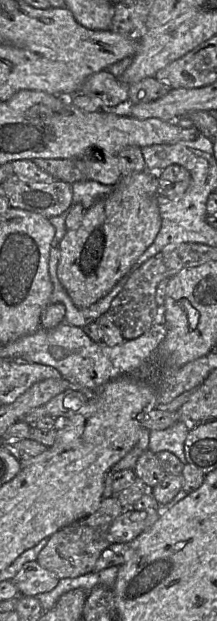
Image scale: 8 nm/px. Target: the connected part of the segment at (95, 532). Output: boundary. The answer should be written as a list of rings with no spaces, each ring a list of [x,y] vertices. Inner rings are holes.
[[[116,496],[103,499],[96,512],[73,522],[50,536],[47,545],[41,550],[36,561],[59,579],[76,578],[93,572],[100,555],[111,545],[108,540],[110,527],[124,510]]]

